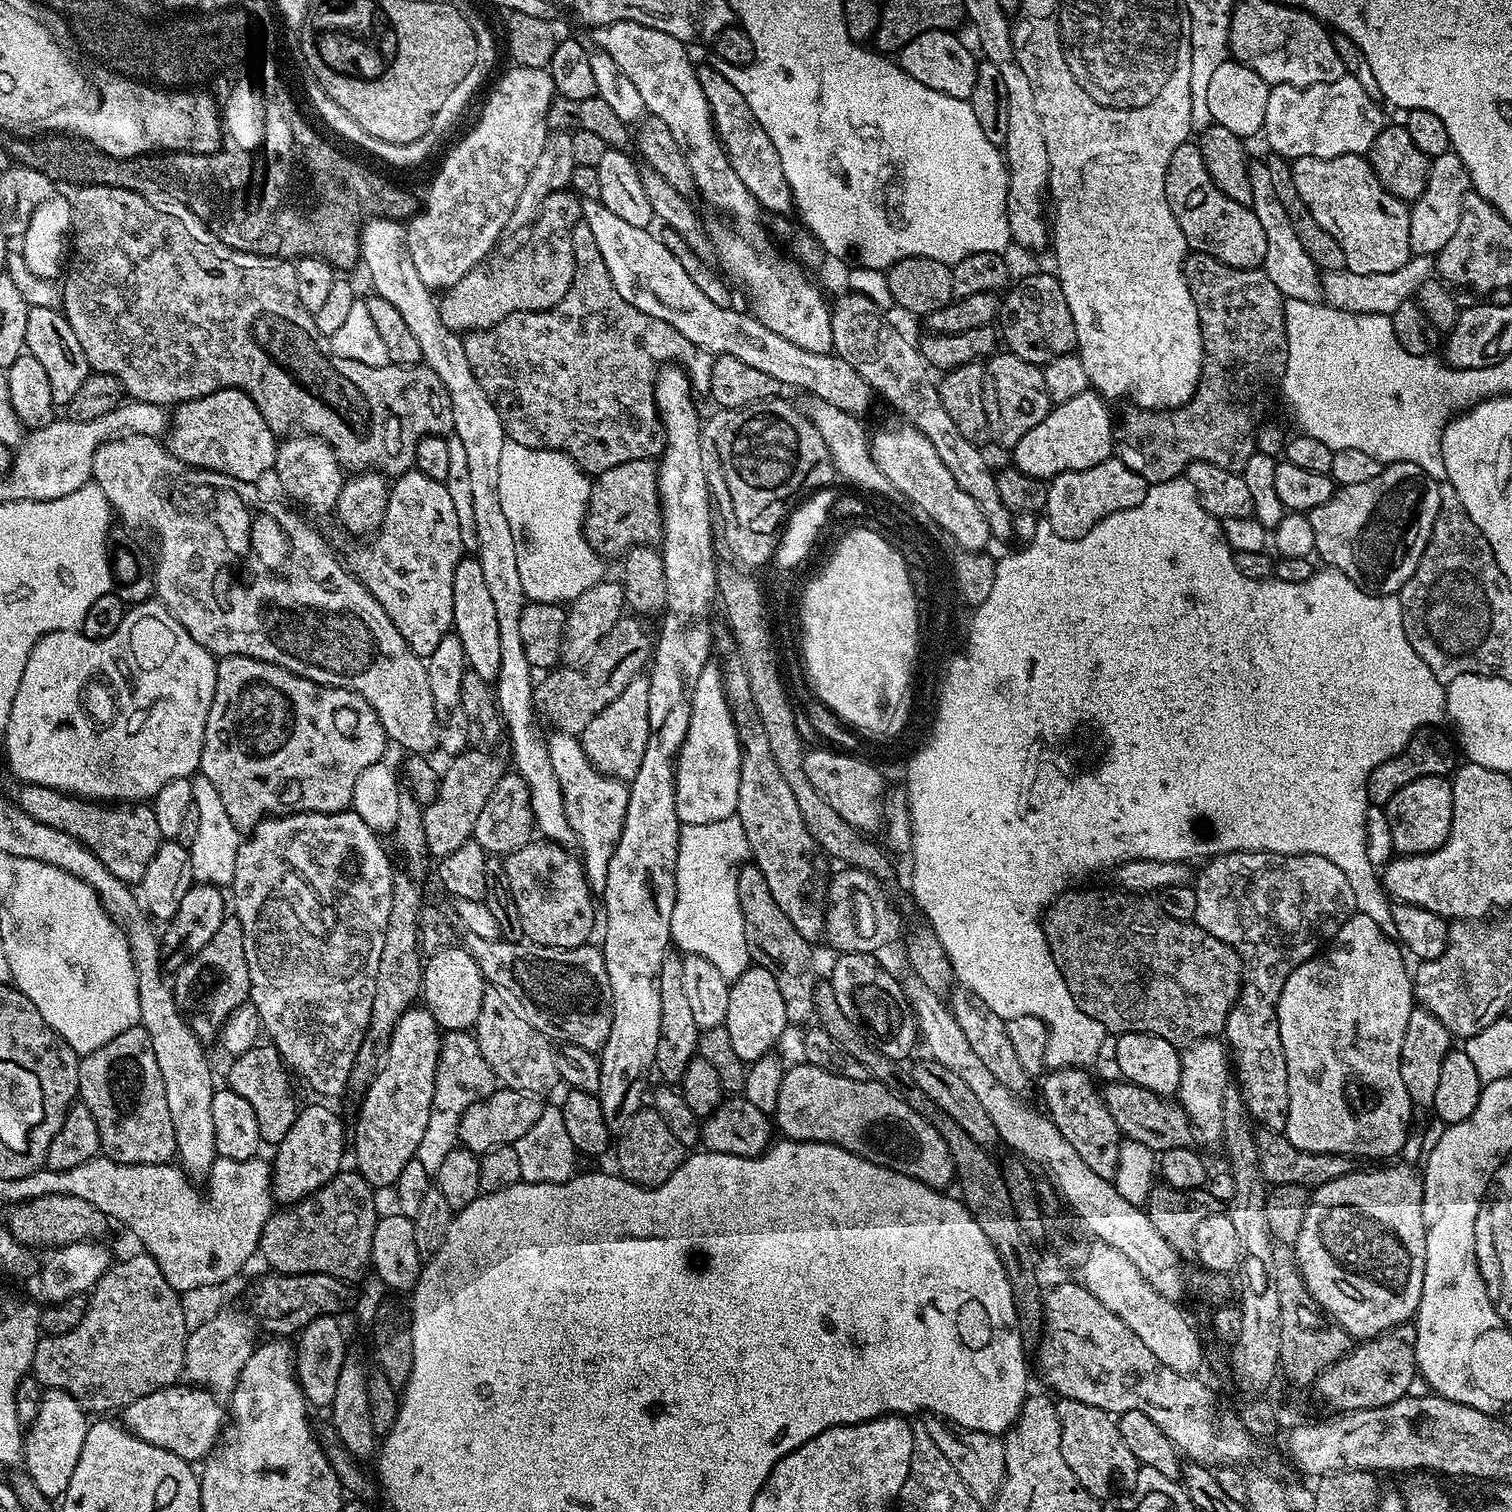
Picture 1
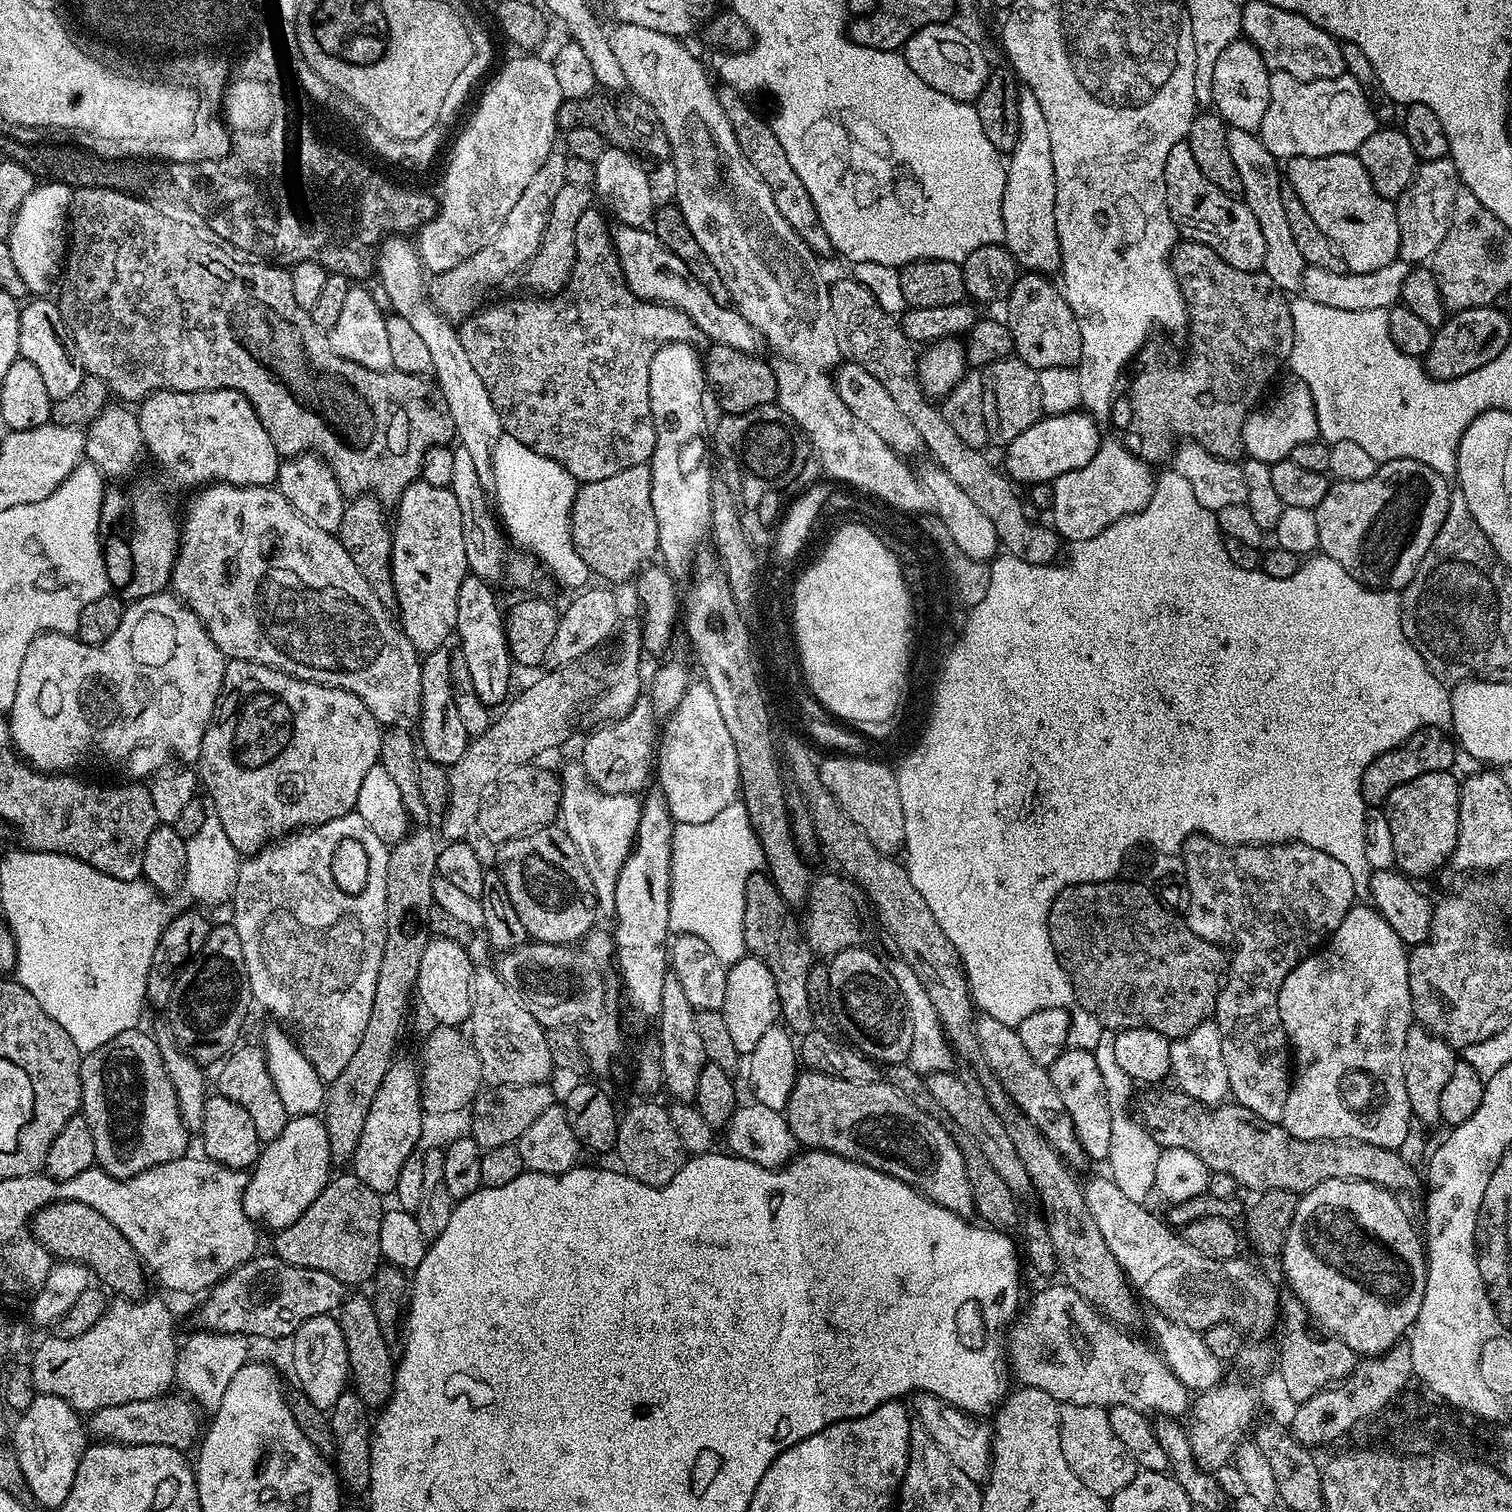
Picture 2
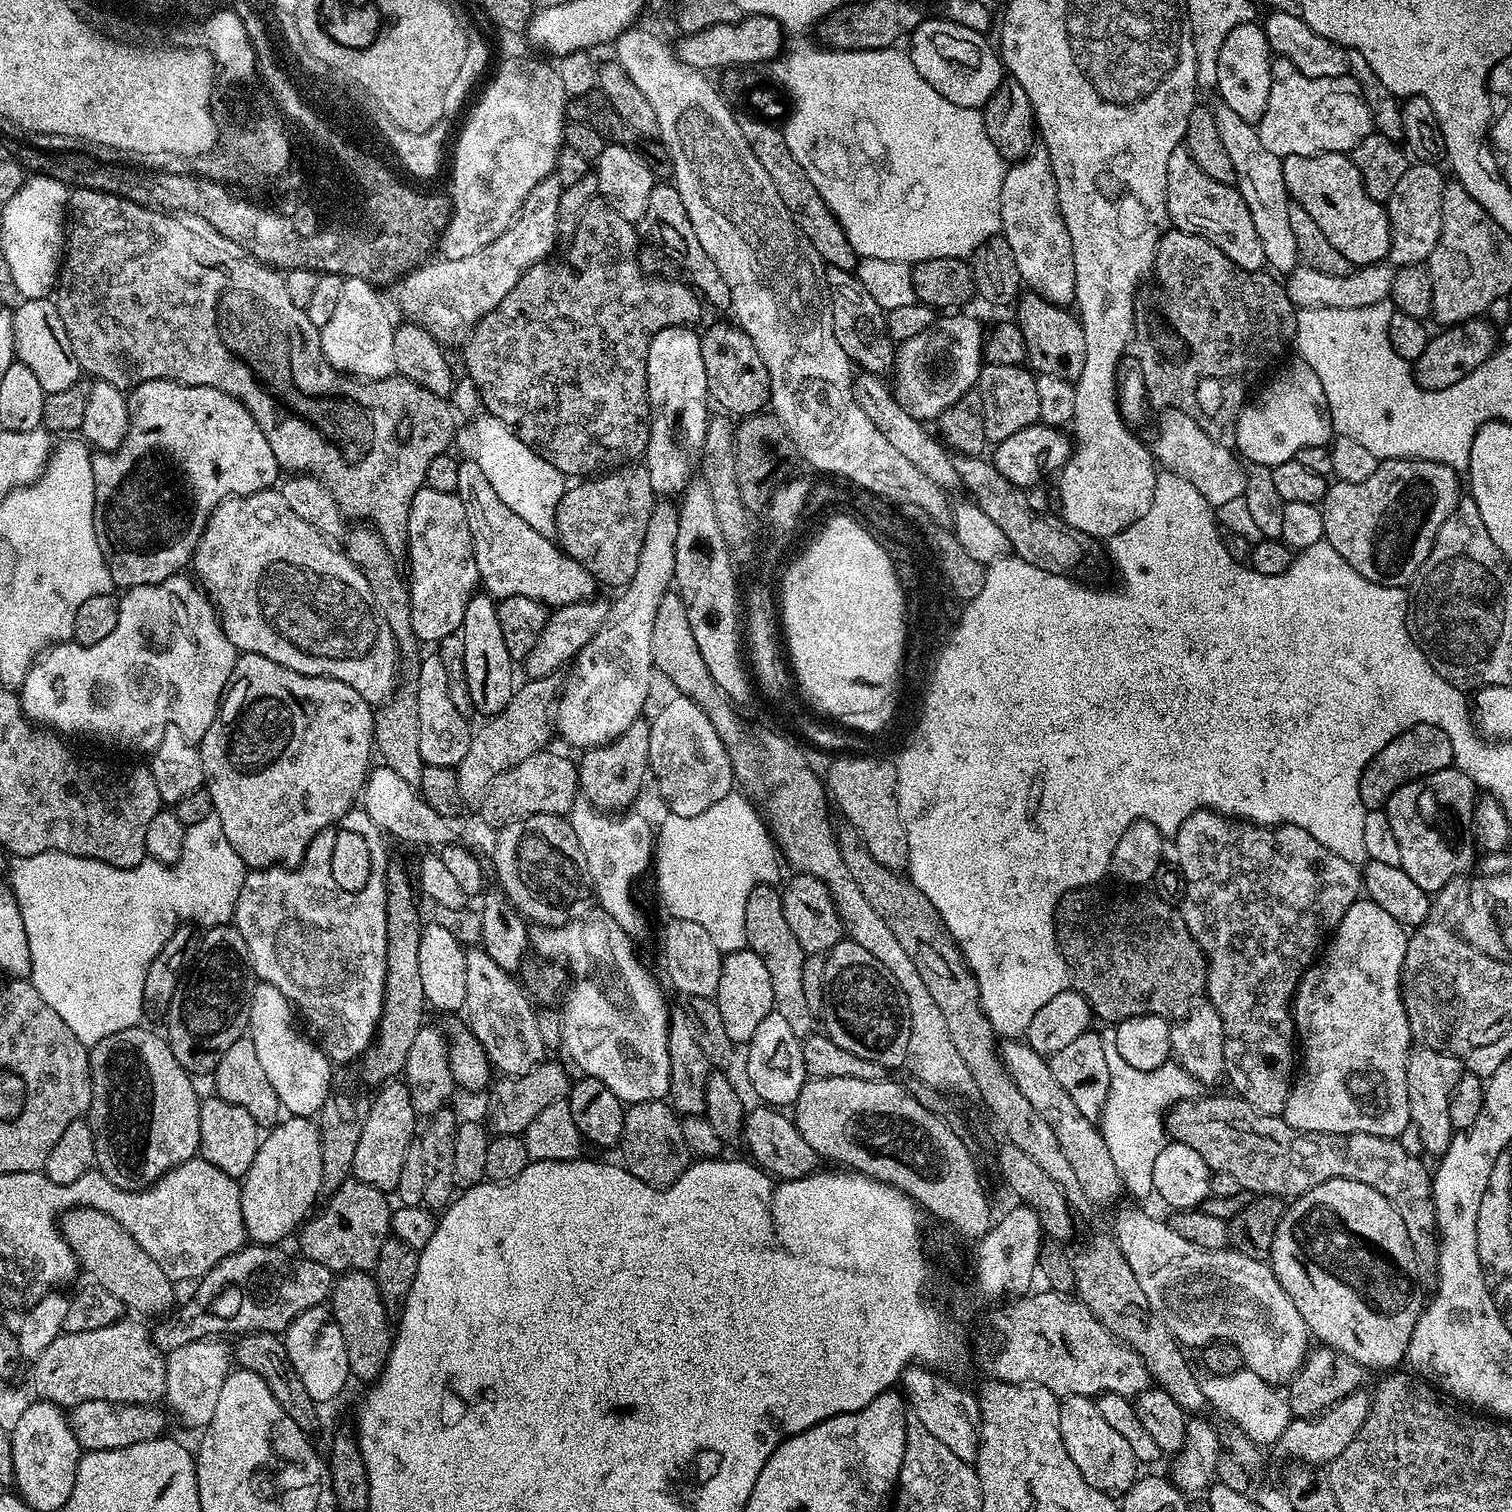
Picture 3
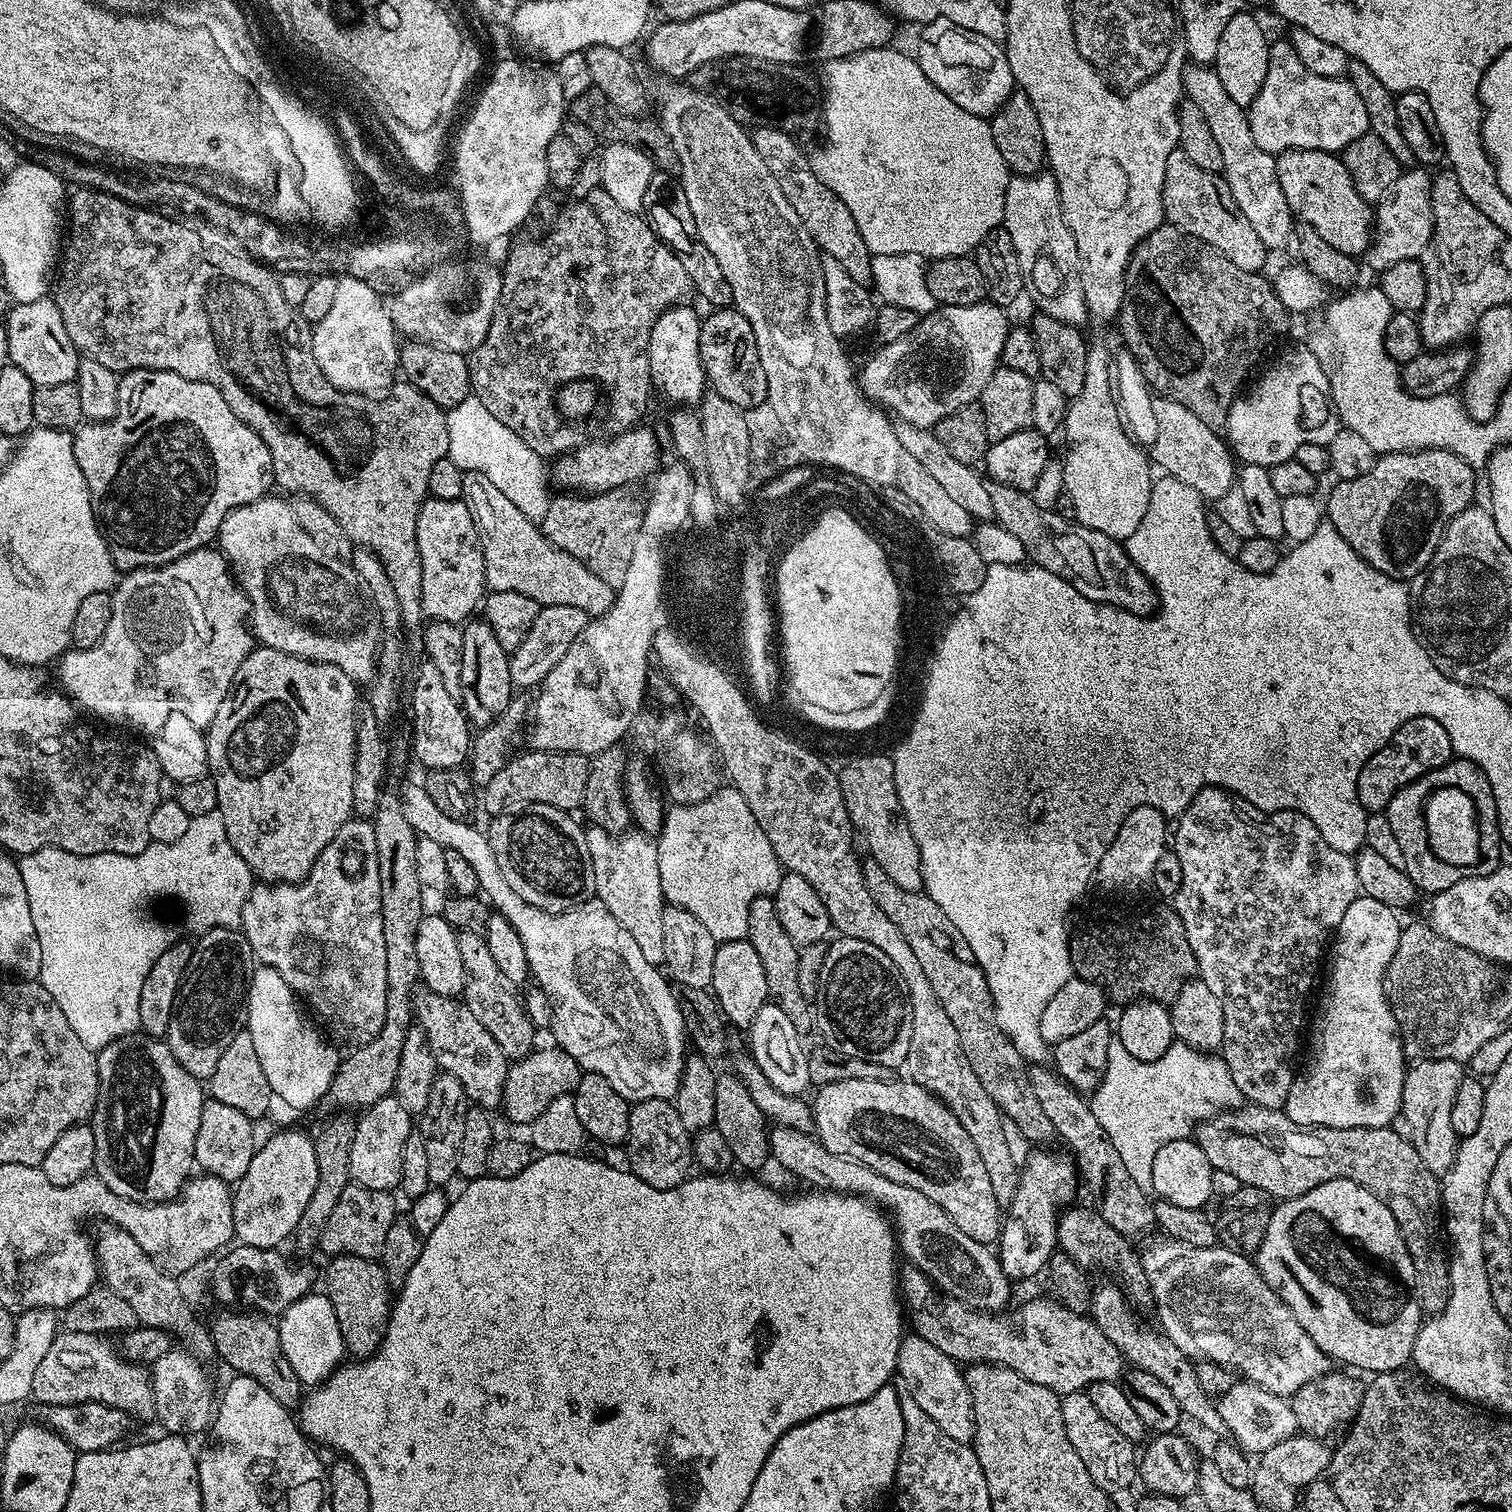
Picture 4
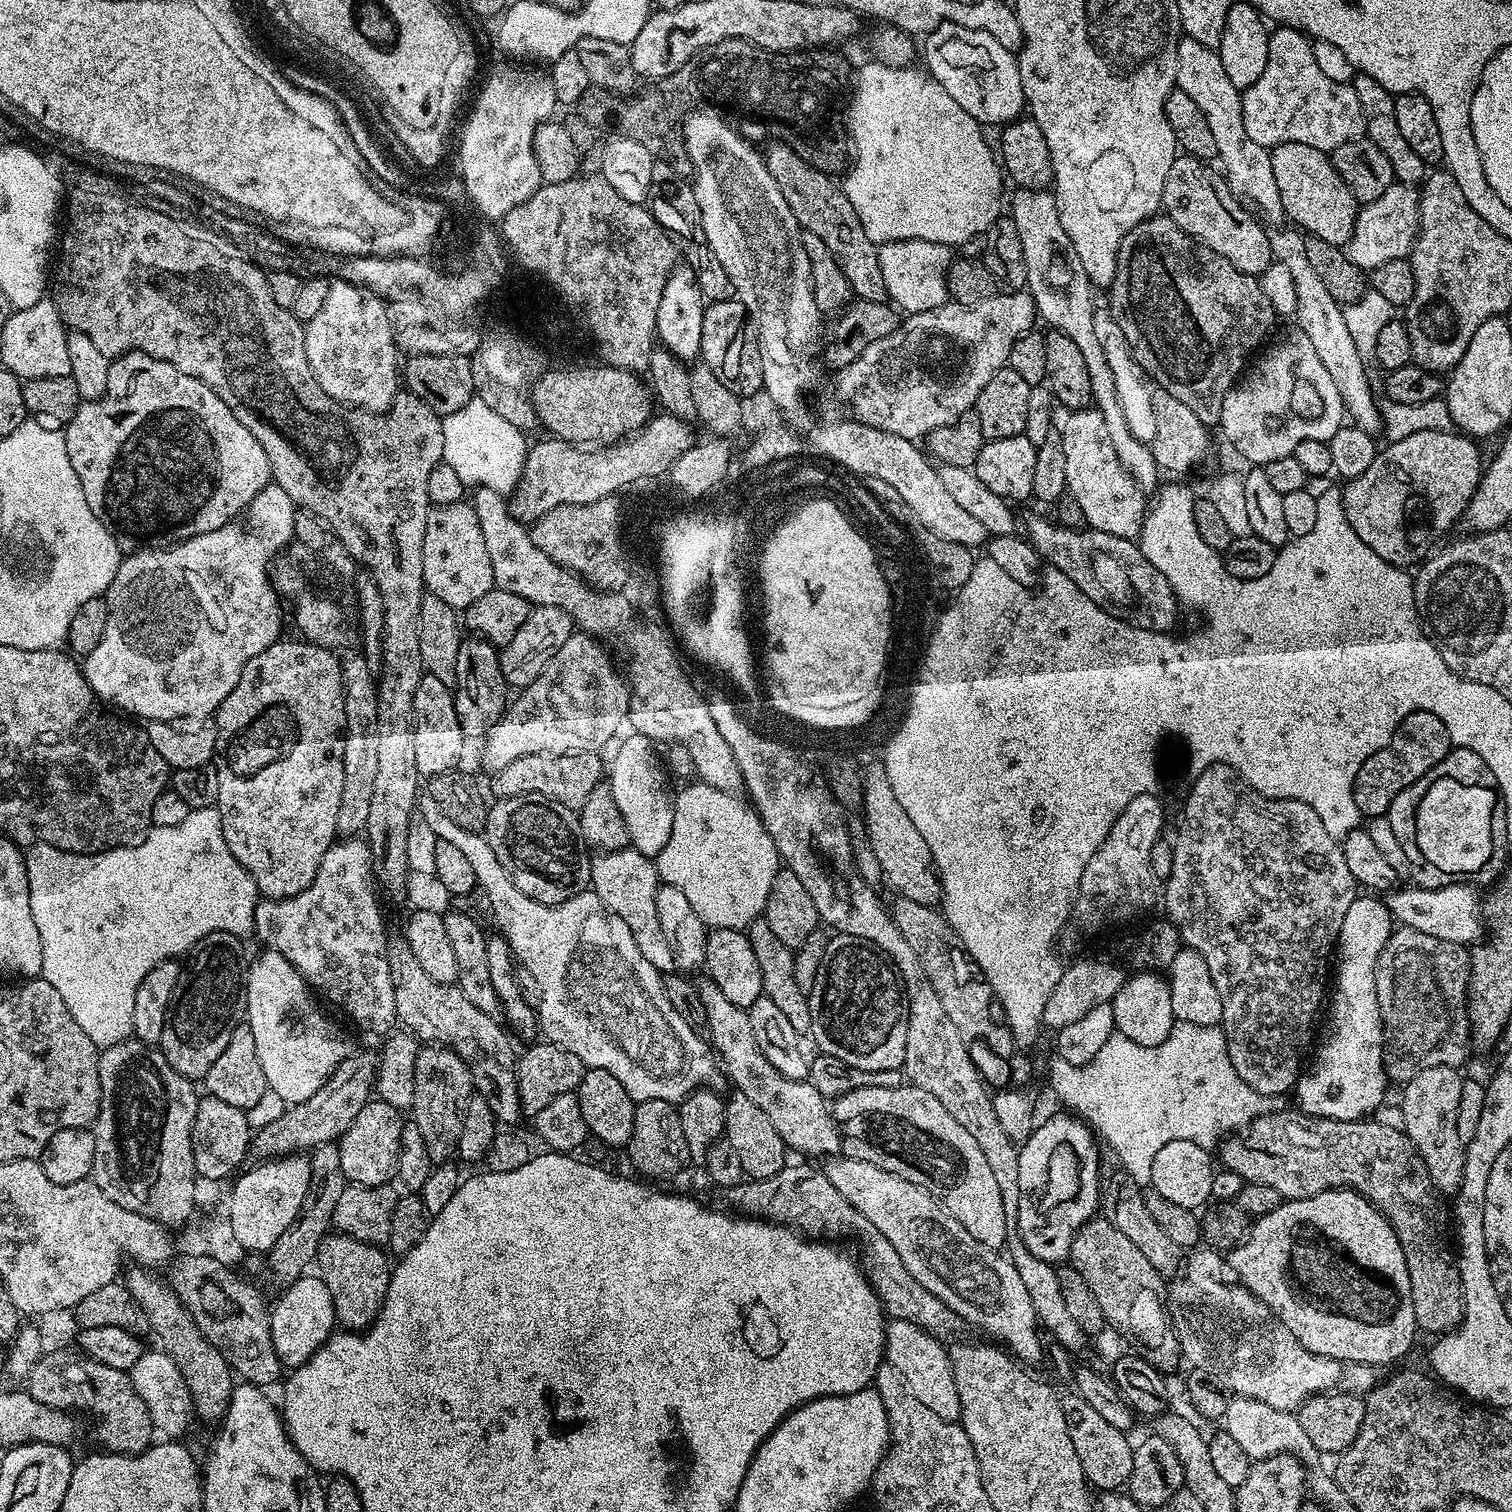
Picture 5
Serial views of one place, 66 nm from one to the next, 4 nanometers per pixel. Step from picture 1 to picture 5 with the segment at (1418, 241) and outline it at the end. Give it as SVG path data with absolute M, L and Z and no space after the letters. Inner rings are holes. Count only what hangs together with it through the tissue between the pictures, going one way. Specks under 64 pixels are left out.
M1394 182L1386 194L1363 205L1357 211L1354 234L1346 245L1350 262L1359 268L1371 270L1382 266L1382 262L1405 259L1416 244L1416 237L1420 235L1419 202L1420 193L1413 185Z

